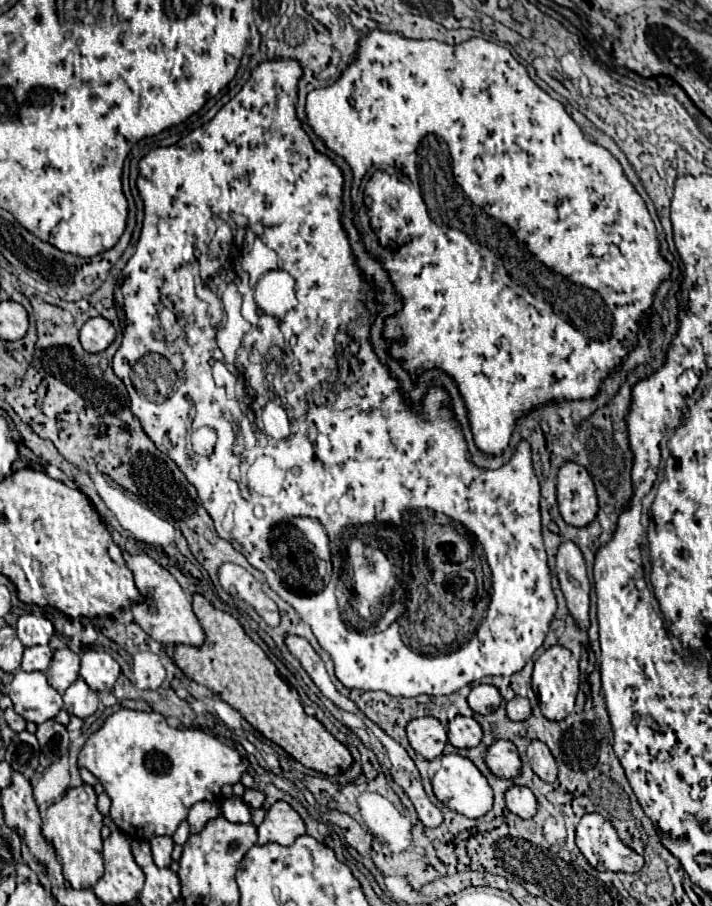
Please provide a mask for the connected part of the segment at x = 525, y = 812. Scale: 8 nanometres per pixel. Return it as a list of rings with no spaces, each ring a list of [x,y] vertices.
[[[512,785],[506,791],[506,807],[522,819],[532,819],[536,813],[536,797],[528,787]]]

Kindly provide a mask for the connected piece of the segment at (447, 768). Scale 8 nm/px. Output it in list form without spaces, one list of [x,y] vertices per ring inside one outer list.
[[[442,755],[440,757],[440,769],[432,777],[432,789],[440,803],[450,807],[452,811],[468,817],[468,819],[480,819],[492,809],[492,789],[486,781],[486,777],[476,769],[476,765],[462,757],[462,755]]]

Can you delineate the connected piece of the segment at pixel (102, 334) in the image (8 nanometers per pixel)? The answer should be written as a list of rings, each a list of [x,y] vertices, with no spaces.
[[[92,317],[88,319],[80,329],[80,343],[88,353],[100,353],[104,351],[116,337],[116,331],[110,321],[104,317]]]

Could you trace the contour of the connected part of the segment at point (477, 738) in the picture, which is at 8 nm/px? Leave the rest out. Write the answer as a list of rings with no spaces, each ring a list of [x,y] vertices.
[[[456,715],[448,723],[448,741],[458,749],[472,749],[482,741],[482,727],[472,717]]]

